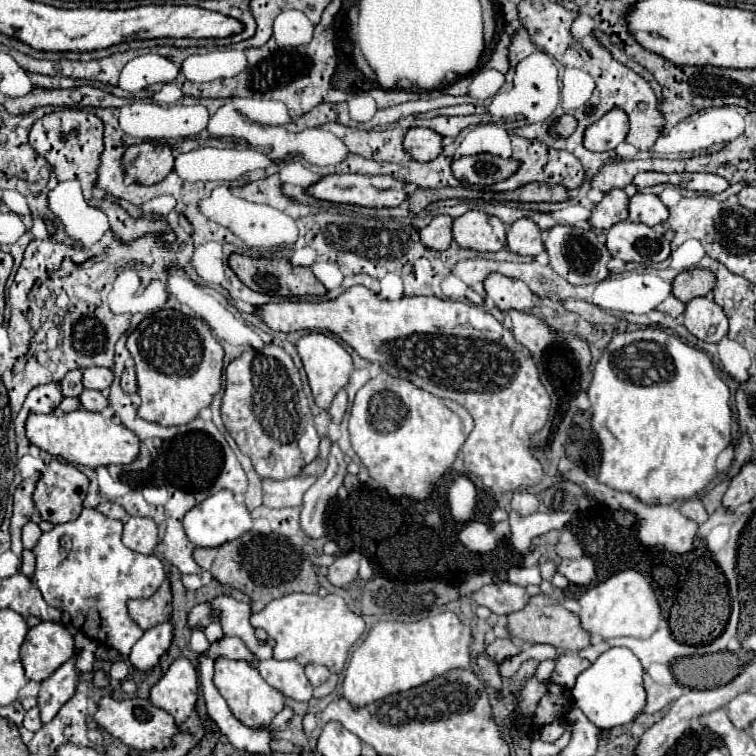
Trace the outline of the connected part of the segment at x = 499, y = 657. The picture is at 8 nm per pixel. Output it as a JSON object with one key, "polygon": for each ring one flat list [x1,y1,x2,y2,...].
{"polygon":[[495,640,485,648,485,654,491,656,495,662,503,662,505,658,511,658,521,652,521,644,517,640]]}

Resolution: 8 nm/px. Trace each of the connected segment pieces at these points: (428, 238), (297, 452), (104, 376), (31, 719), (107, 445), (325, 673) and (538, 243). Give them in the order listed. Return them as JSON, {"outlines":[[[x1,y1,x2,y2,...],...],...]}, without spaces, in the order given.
{"outlines":[[[435,216,429,226,419,230,419,240,429,250,447,250,453,242,451,234,453,218,449,216]],[[281,346,245,350,227,366,227,388,221,416,239,450,251,458,261,478,285,480,299,476,303,466,317,458,319,434,313,426,299,370]],[[87,368,83,370,83,386,91,390,105,390,113,382,113,372,109,368]],[[31,708,27,714,25,714,25,720,23,720,23,726,29,728,31,732,37,732,43,724,39,720,39,708]],[[75,410,75,412,51,412,51,414,31,414,27,418,27,438,41,450,61,456,71,464,81,464,87,468,99,468,109,464,131,464,139,456,139,438,111,418,99,412]],[[317,664,305,666,305,674,307,674,307,678,309,678,309,682,311,682,313,686,323,684,323,682,331,676,331,672,329,672,325,666,317,666]],[[521,218,507,232,507,248,521,256,537,256,543,252,541,232,533,220]]]}

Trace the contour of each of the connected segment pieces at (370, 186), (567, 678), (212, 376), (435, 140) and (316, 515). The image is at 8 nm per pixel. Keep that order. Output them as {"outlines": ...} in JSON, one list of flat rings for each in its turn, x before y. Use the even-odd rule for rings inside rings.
{"outlines":[[[327,174,319,182,307,188,307,194,317,200,337,202,337,204,355,204,367,208,393,208,401,206,407,198,403,192,403,182,391,176,363,176,363,174]],[[573,652,571,654,559,654,555,658,555,670,553,670,549,682,555,682,555,684,571,690,573,684,575,684,575,678,583,670,587,670,589,666,591,666,591,662,581,658,579,654,573,654]],[[177,310,155,312,129,334,127,350,137,368,141,396,139,416,147,422,157,422,161,426,193,422,221,390,223,348,201,318,191,318]],[[409,128,403,138,405,152,417,162,435,160,441,154,441,136,427,128]],[[333,442,329,452,328,466,323,476,305,492,303,510,301,510,301,528,309,538,321,538,325,534,325,512,329,500,337,496,339,486,345,476,345,454,339,450,337,442]]]}

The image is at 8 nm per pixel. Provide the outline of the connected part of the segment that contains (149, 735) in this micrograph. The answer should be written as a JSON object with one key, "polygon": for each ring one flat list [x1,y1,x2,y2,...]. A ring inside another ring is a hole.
{"polygon":[[103,696,97,704,97,712,93,714,93,720,97,726,105,728,113,738,119,738,129,748,135,748,139,752,151,750,151,748,163,748,171,744,171,736,177,732,177,724,165,710,159,710,145,698,127,698,127,700,115,700,111,696]]}

